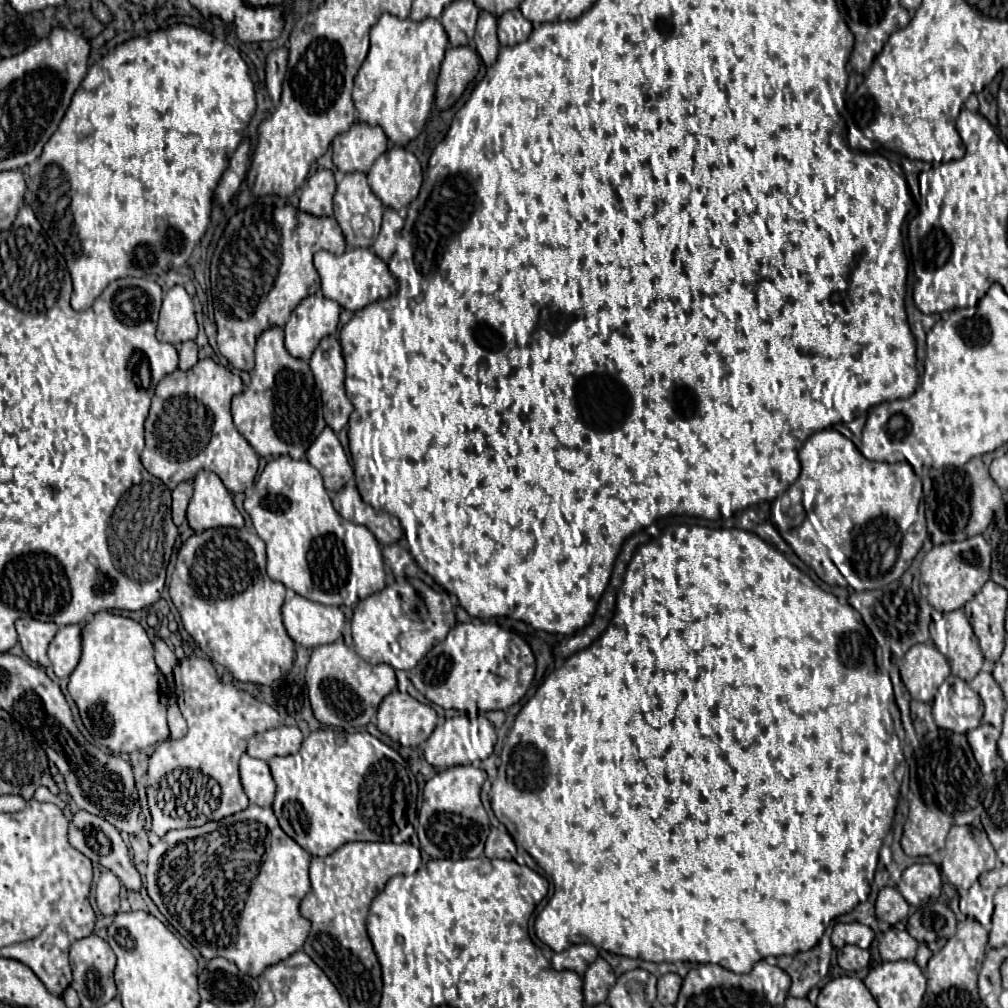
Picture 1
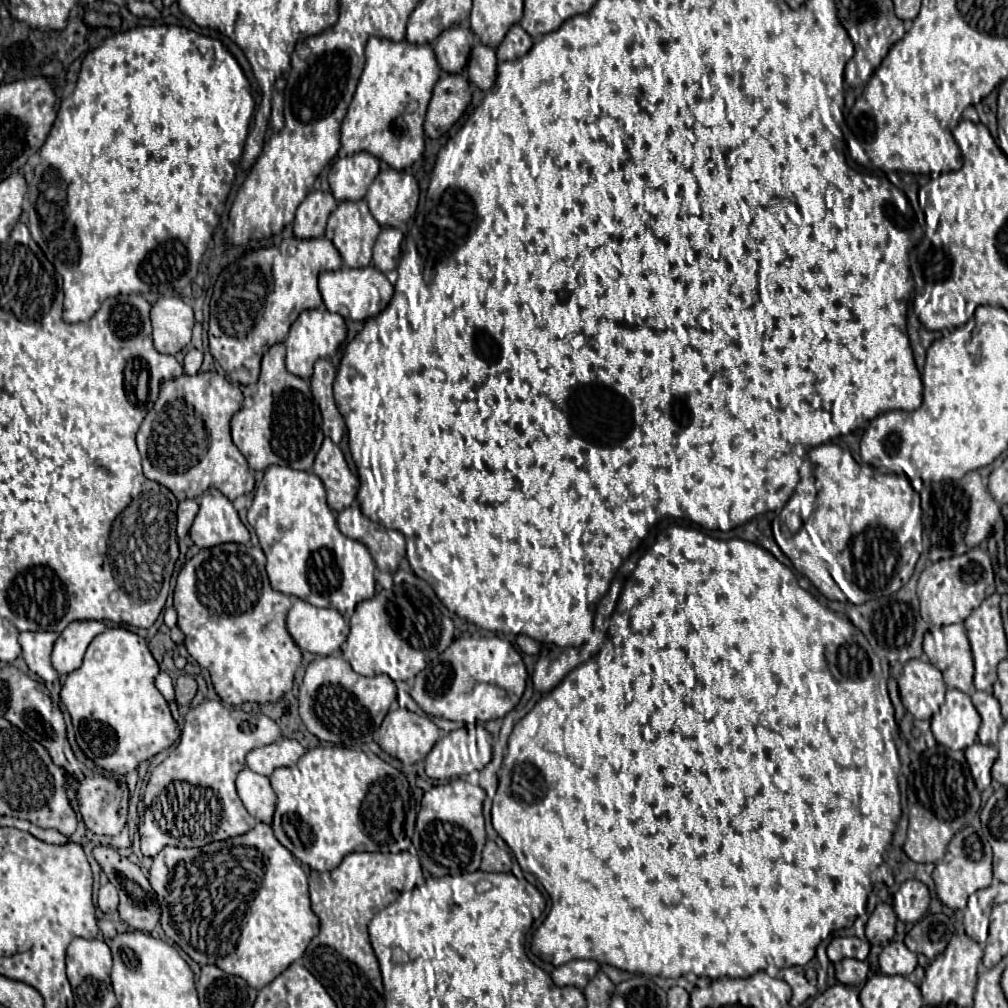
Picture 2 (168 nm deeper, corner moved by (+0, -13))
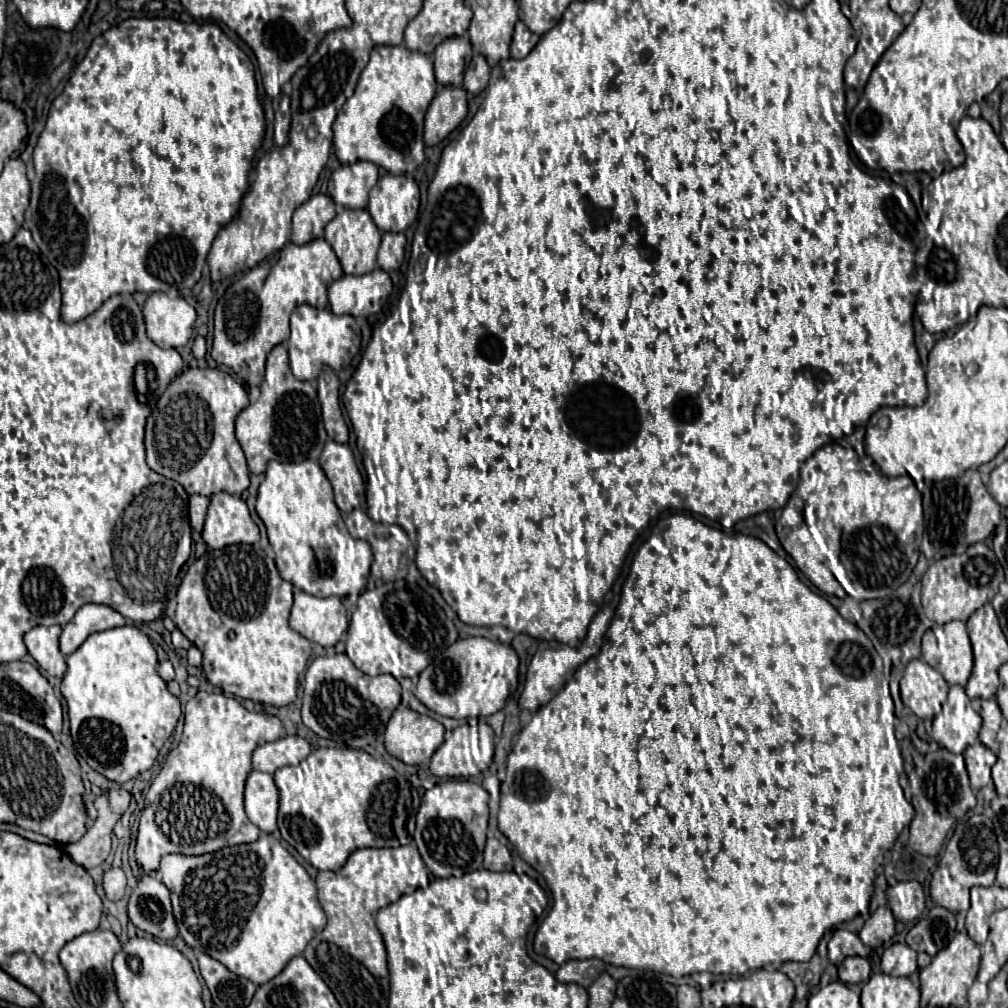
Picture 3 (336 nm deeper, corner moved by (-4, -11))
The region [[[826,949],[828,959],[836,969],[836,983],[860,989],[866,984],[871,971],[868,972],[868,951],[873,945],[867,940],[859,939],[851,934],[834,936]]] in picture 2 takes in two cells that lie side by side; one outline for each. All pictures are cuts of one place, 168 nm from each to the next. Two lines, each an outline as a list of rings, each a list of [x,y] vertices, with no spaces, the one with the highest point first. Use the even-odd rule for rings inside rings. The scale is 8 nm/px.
[[[851,934],[841,937],[834,936],[829,943],[826,951],[832,966],[847,958],[868,961],[869,958],[866,955],[870,949],[873,949],[873,945],[868,944],[867,940],[859,939]]]
[[[854,958],[842,959],[833,966],[836,969],[836,983],[860,989],[866,984],[871,971],[868,972],[868,961],[859,961]]]

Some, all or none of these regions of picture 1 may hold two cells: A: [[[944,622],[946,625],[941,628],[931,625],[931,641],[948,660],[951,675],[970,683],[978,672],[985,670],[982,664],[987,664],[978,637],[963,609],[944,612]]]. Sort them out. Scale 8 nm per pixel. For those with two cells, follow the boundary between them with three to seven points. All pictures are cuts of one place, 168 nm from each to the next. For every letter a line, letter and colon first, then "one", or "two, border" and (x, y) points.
A: one

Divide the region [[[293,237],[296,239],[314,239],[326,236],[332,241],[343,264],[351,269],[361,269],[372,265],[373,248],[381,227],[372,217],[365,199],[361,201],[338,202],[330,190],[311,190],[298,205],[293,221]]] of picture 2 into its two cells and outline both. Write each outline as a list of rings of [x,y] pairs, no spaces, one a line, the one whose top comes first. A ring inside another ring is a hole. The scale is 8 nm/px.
[[[311,190],[298,205],[293,221],[293,237],[314,239],[325,236],[328,218],[338,207],[330,190]]]
[[[361,199],[355,202],[340,202],[328,218],[325,236],[332,241],[340,253],[345,266],[351,269],[361,269],[372,265],[373,248],[380,231],[381,227],[372,217],[367,201]]]

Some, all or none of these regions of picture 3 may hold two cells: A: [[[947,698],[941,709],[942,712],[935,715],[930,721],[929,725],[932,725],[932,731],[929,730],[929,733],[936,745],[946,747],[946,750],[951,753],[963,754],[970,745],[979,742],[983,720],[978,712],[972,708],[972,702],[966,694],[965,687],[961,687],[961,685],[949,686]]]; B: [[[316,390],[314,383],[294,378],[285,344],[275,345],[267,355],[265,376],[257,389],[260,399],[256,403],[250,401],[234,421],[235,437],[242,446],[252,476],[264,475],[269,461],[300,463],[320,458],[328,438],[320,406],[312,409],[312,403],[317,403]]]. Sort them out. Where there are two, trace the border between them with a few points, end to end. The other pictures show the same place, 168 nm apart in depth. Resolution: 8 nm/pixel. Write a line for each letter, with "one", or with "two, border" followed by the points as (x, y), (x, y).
A: one
B: one

